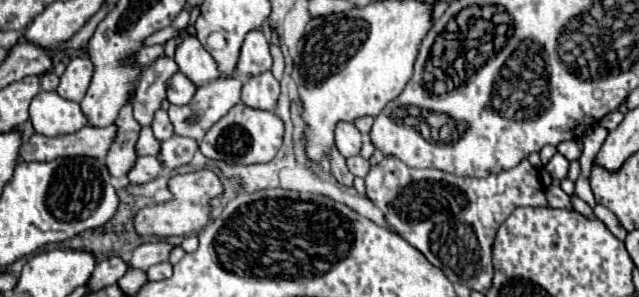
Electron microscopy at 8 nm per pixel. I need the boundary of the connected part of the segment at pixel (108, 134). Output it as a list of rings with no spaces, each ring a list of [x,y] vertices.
[[[110,124],[106,128],[84,126],[82,130],[66,136],[42,136],[34,134],[22,142],[20,160],[24,162],[50,162],[62,156],[88,156],[88,158],[104,158],[112,140],[116,136],[116,126]]]

